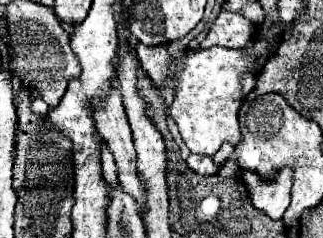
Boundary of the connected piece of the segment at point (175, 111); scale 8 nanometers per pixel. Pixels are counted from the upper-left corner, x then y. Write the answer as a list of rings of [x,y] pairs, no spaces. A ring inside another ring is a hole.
[[[257,31],[247,47],[247,51],[211,47],[201,51],[181,51],[181,59],[175,63],[177,73],[171,83],[175,85],[175,101],[171,105],[171,117],[177,121],[179,133],[191,153],[215,155],[223,143],[237,147],[241,143],[241,131],[237,121],[237,111],[243,95],[241,75],[259,75],[265,63],[275,55],[281,41],[265,41]]]

